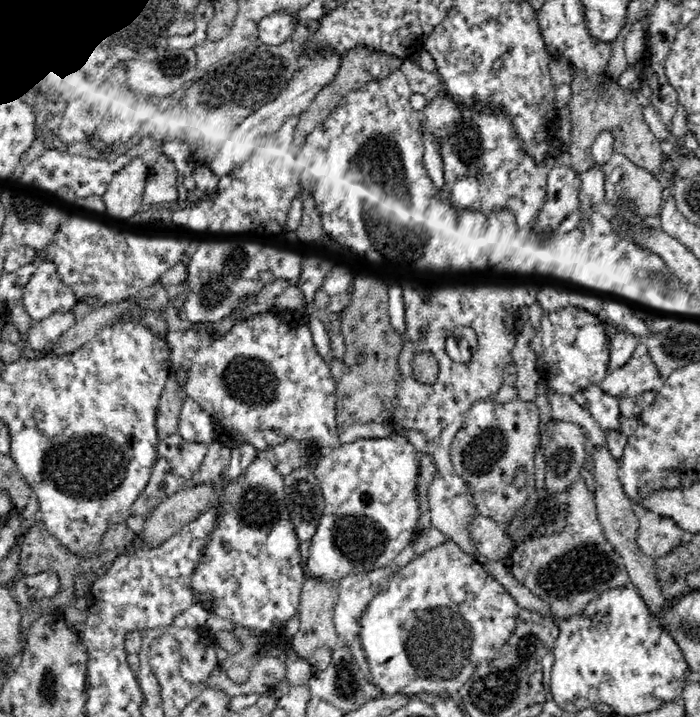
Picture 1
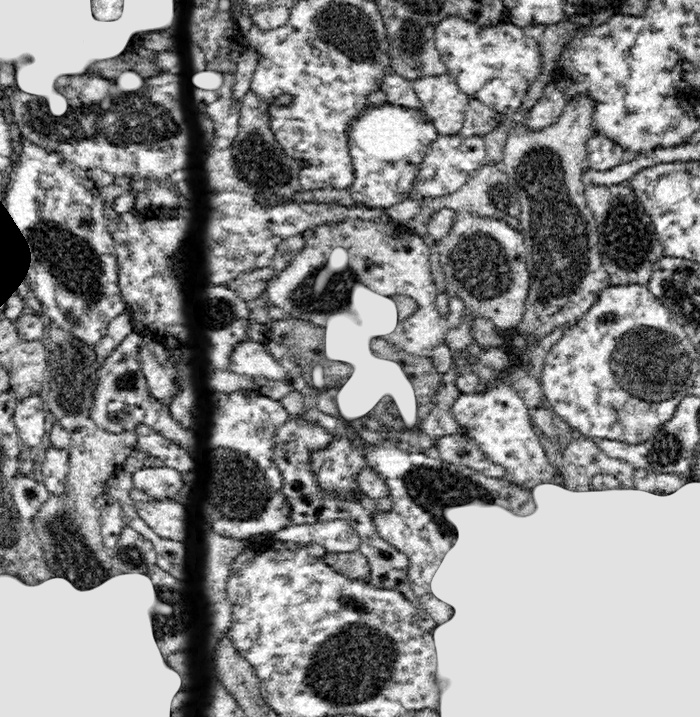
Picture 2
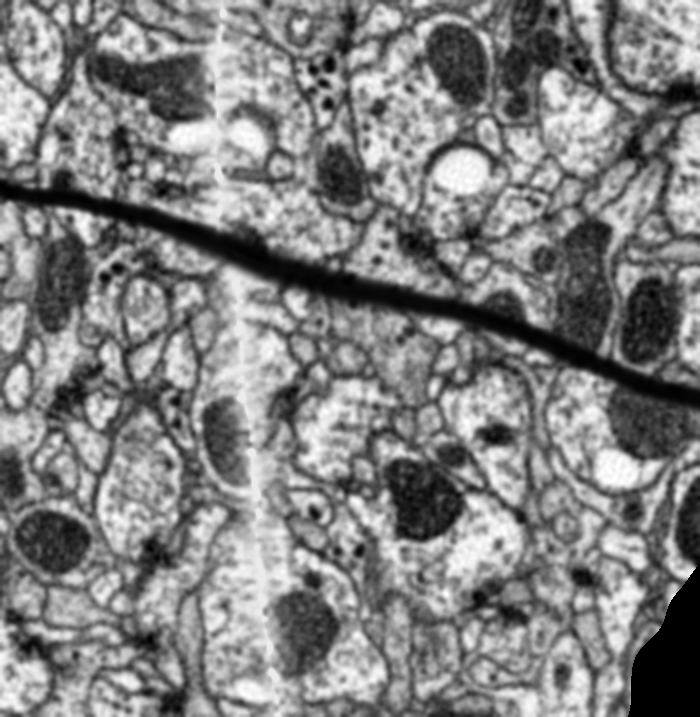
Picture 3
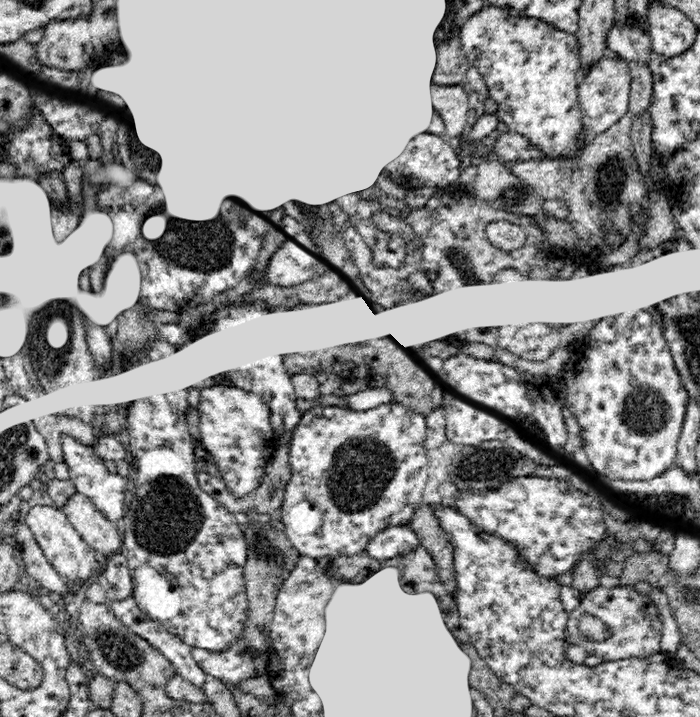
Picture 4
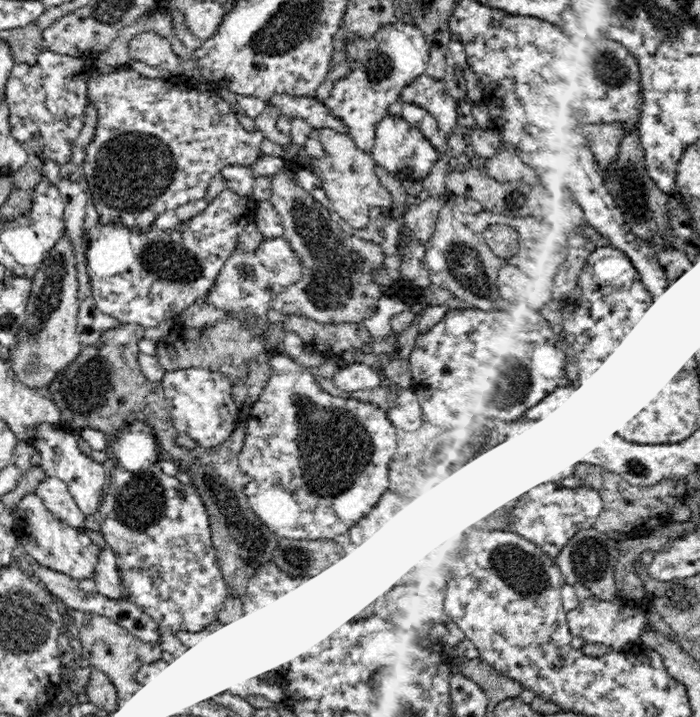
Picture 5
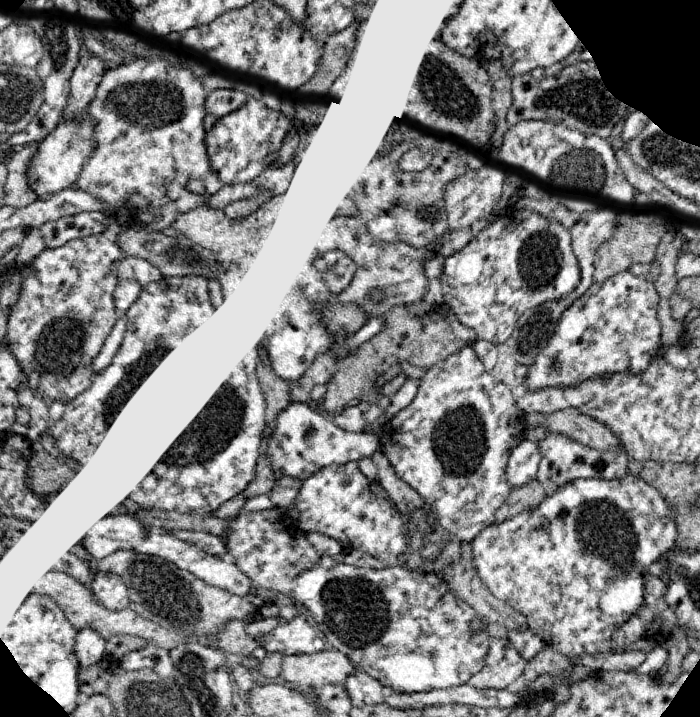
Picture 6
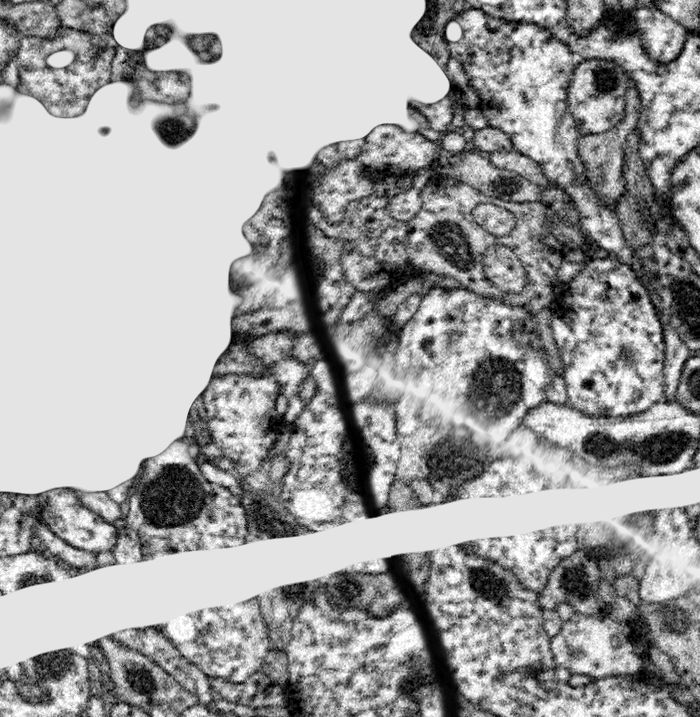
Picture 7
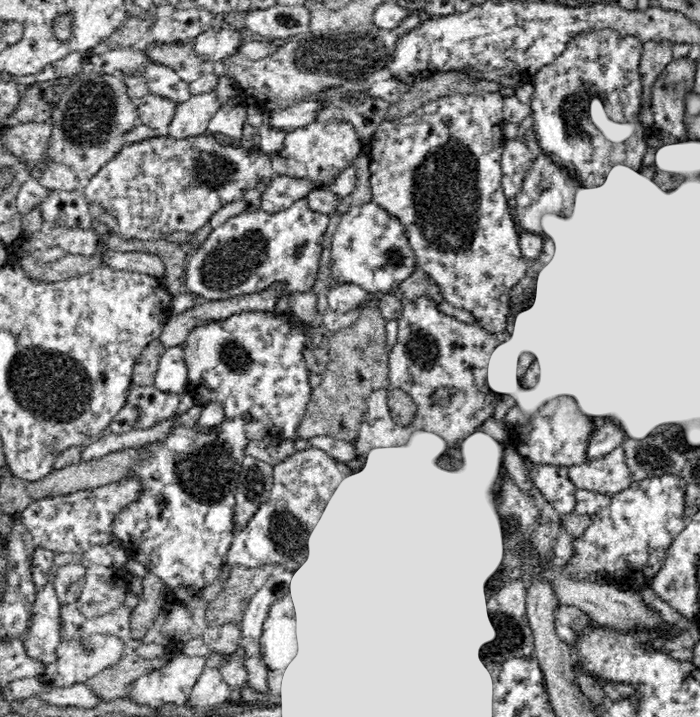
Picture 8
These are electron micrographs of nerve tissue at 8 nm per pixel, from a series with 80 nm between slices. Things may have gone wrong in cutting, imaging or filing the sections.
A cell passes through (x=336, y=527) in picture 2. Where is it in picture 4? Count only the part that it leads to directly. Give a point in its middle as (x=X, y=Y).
(x=393, y=542)

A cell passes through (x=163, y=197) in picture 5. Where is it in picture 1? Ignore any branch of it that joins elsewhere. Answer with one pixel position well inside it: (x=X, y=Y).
(x=482, y=163)

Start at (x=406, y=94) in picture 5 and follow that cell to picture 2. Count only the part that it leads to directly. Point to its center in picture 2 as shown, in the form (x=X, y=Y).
(x=443, y=102)

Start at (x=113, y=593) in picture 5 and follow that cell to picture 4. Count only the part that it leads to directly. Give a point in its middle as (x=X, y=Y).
(x=117, y=580)

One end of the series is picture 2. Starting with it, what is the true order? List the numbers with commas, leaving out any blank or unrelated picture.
2, 3, 8, 1, 6, 4, 7, 5

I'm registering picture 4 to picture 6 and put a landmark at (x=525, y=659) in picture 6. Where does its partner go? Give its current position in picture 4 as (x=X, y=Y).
(x=245, y=674)

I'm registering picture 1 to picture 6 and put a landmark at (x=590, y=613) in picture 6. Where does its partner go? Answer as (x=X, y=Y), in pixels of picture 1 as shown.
(x=37, y=410)

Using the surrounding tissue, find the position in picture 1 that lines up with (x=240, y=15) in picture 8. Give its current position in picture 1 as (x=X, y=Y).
(x=129, y=77)

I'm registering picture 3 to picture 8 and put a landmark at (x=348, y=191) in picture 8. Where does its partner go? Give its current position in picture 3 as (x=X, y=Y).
(x=198, y=296)

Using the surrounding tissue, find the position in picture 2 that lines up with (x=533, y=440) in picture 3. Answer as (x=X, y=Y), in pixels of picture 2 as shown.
(x=542, y=417)

